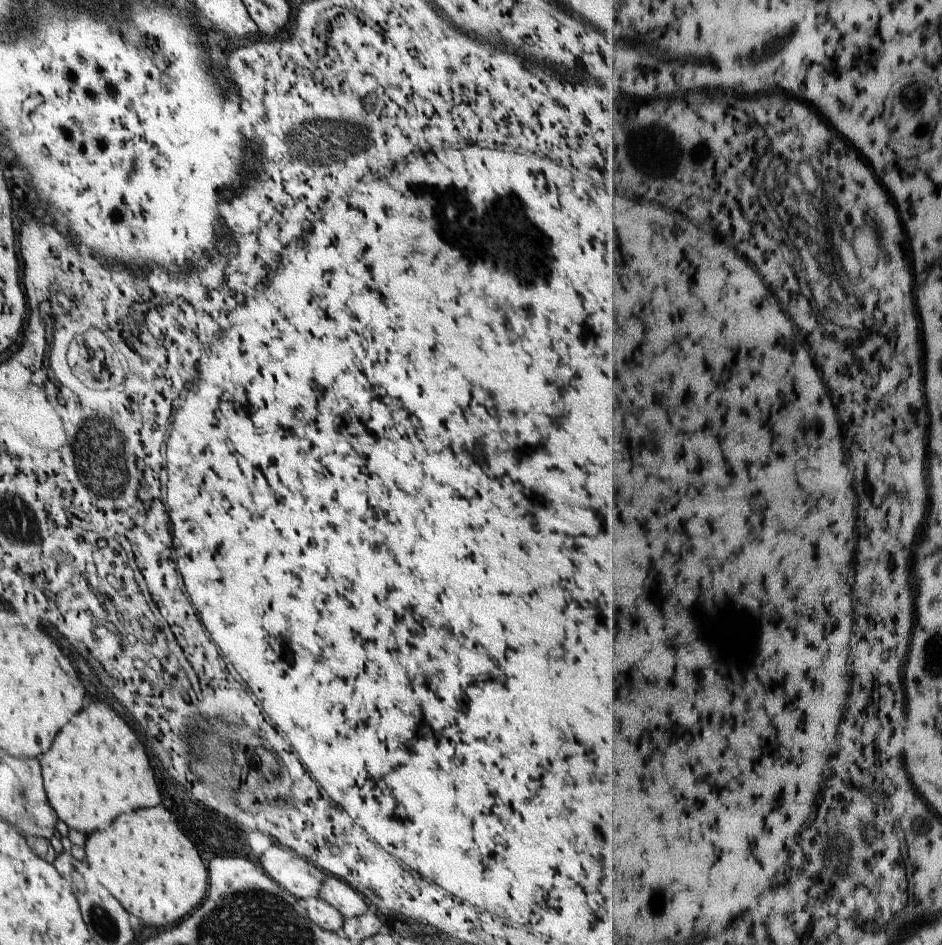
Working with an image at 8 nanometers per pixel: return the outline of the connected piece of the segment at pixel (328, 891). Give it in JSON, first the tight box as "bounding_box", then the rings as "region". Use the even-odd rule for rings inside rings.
{"bounding_box":[319,875,369,918],"region":[[[332,875],[324,879],[319,897],[337,908],[345,918],[358,918],[369,911],[362,896],[356,890],[352,890],[348,883],[344,884],[342,880]]]}

